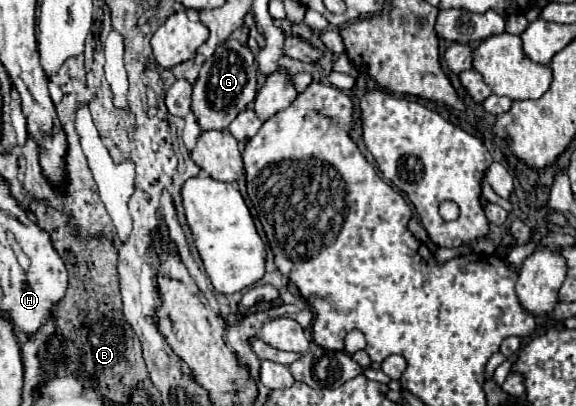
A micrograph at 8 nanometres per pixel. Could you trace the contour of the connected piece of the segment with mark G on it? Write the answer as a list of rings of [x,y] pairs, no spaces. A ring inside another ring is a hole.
[[[227,39],[203,63],[199,77],[193,85],[191,111],[195,113],[201,131],[213,131],[213,129],[227,131],[233,117],[237,117],[241,109],[247,109],[253,103],[255,93],[257,93],[257,65],[253,53],[239,41]]]

